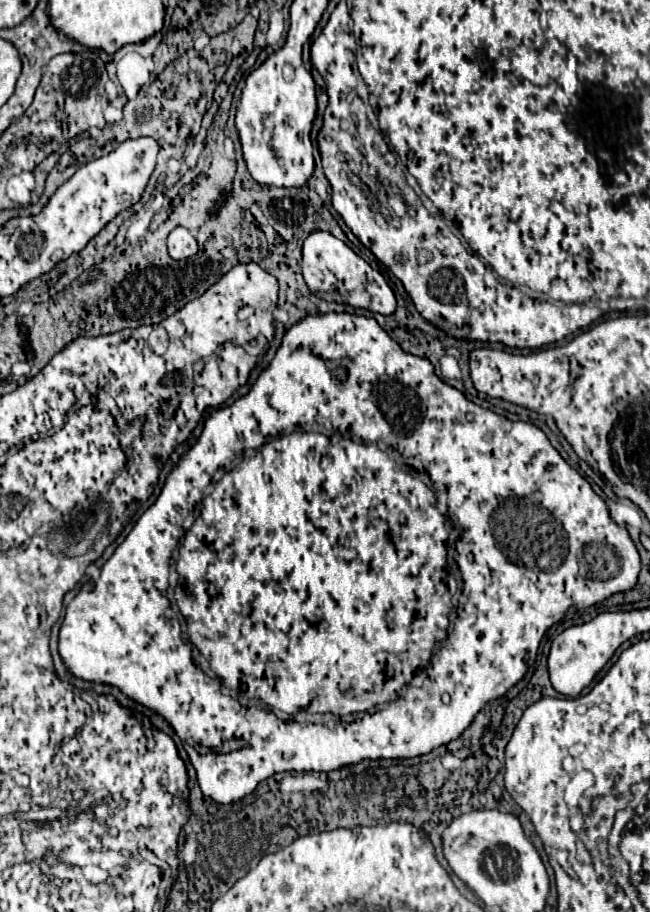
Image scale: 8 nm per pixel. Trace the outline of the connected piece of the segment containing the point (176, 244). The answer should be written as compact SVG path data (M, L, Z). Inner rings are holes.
M182 226L174 228L170 234L168 234L168 254L174 258L174 260L184 260L184 258L190 258L192 254L196 254L198 246L196 246L196 238Z

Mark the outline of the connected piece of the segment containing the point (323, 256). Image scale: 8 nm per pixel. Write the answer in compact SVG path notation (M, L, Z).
M316 230L310 232L302 246L302 274L306 280L306 286L310 292L314 292L318 298L344 302L354 308L364 308L378 314L392 314L396 310L396 298L390 290L384 276L368 262L364 262L360 256L356 256L342 240L334 238L330 232Z

